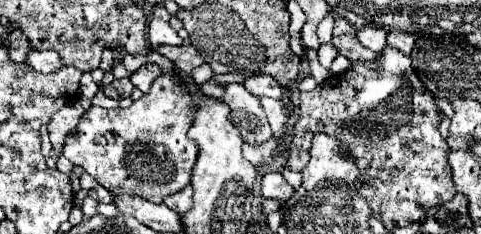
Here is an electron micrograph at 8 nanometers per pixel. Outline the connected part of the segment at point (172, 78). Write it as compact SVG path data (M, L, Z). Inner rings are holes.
M162 73L148 93L136 99L128 109L90 107L80 123L78 133L68 135L64 157L84 167L102 187L114 195L136 195L152 203L162 203L166 195L190 185L192 167L198 157L198 145L188 137L196 111L184 79L176 73Z

